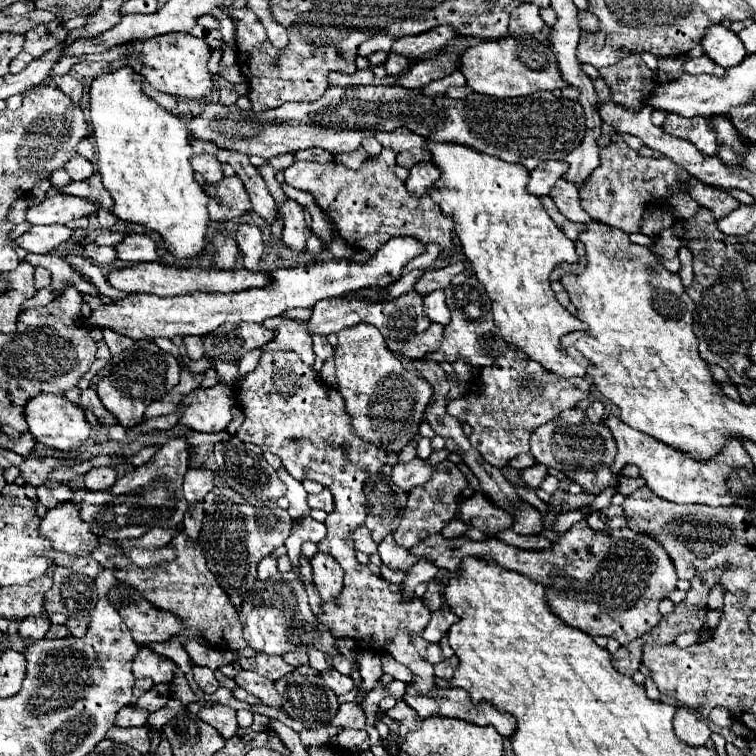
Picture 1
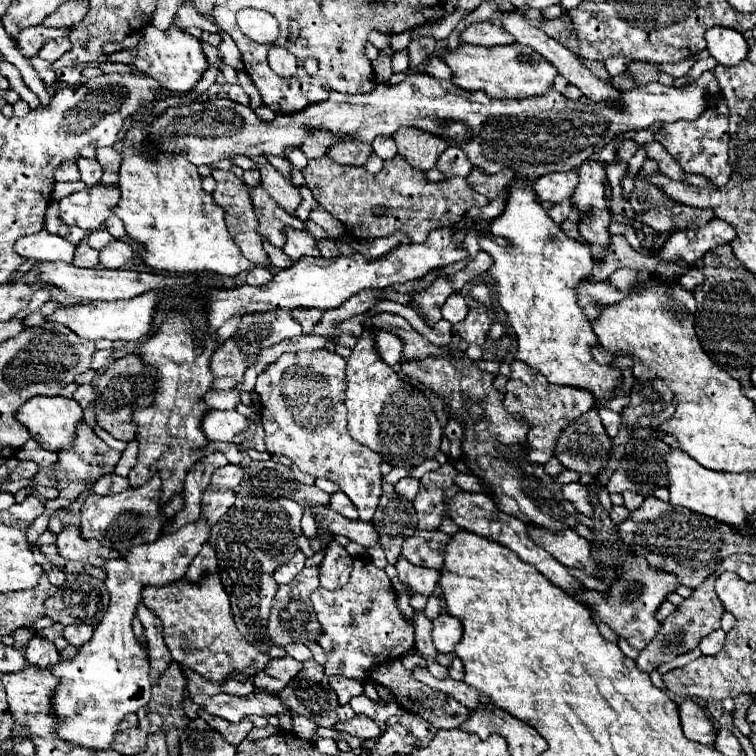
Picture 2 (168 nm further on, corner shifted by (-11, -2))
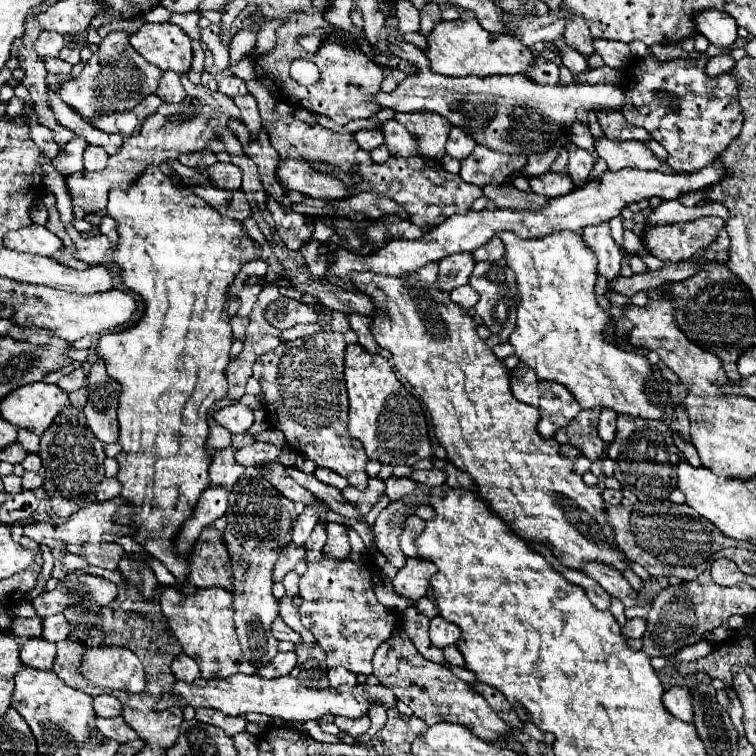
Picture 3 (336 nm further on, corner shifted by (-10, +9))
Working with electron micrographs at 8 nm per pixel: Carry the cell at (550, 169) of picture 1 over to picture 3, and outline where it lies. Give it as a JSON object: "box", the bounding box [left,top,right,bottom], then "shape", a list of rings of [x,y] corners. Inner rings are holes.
{"box":[530,172,574,198],"shape":[[[546,172],[542,176],[530,178],[530,190],[542,196],[548,196],[548,198],[556,198],[556,196],[562,196],[574,190],[574,184],[566,172],[560,172],[560,174]]]}

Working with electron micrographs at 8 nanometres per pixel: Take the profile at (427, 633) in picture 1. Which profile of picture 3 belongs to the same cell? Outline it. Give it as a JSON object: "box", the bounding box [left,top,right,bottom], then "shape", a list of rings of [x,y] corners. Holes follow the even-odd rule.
{"box":[430,616,460,648],"shape":[[[442,616],[430,620],[430,640],[438,648],[446,648],[460,638],[460,628],[452,622],[446,622]]]}

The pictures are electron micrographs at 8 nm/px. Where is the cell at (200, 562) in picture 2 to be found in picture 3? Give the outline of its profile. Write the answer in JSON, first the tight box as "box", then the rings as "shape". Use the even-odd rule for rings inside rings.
{"box":[188,517,230,592],"shape":[[[221,517],[206,526],[192,548],[188,582],[196,588],[218,586],[230,592],[230,554],[222,544],[226,525],[225,517]]]}

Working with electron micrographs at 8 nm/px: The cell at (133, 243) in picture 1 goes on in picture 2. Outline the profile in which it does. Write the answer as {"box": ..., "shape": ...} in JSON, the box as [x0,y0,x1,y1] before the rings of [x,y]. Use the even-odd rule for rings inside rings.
{"box":[101,241,139,269],"shape":[[[113,241],[111,245],[101,249],[101,265],[107,269],[121,269],[125,267],[133,257],[139,255],[139,249],[133,243],[127,241]]]}

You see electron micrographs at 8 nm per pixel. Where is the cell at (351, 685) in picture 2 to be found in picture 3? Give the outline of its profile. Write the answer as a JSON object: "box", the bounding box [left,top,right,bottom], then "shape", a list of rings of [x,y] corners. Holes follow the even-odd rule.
{"box":[328,666,356,686],"shape":[[[338,666],[338,668],[328,670],[328,680],[330,680],[330,686],[340,686],[340,684],[354,686],[356,684],[356,674],[342,668],[342,666]]]}

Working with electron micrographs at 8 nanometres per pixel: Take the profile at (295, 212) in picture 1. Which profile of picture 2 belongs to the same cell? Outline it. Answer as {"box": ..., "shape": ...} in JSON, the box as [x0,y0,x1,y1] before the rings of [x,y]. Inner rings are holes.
{"box":[259,165,301,215],"shape":[[[261,165],[259,171],[261,171],[261,187],[273,197],[273,201],[279,207],[283,207],[289,215],[293,215],[301,203],[297,187],[289,179],[285,179],[273,165]]]}

